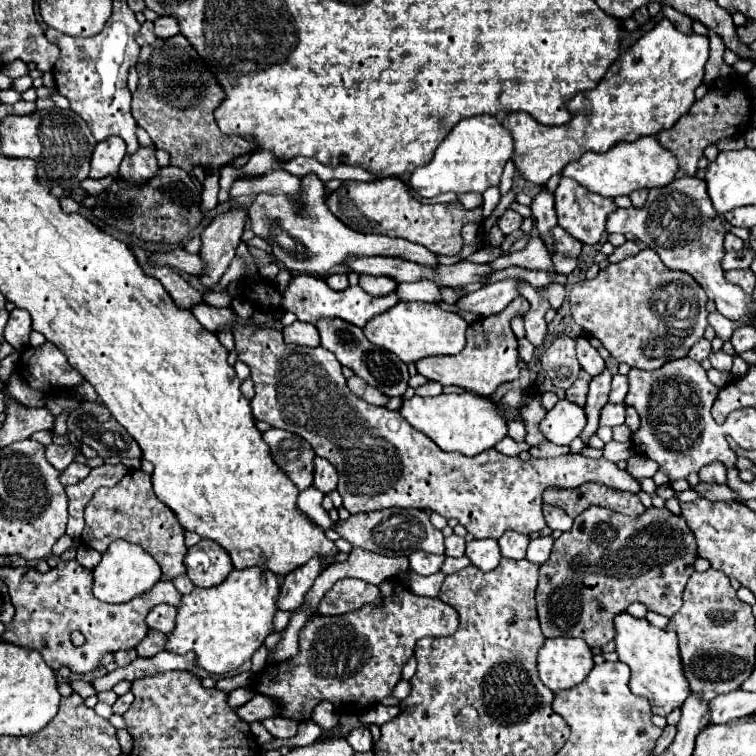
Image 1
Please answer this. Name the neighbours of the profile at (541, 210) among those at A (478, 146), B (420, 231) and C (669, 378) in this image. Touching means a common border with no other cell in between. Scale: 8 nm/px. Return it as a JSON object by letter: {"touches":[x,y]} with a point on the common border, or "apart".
{"A":"apart","B":"apart","C":"apart"}

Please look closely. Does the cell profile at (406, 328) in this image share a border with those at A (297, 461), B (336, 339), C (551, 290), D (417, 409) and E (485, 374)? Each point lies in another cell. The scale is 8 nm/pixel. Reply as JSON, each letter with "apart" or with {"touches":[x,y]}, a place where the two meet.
{"A":"apart","B":{"touches":[383,348]},"C":"apart","D":"apart","E":{"touches":[447,354]}}

